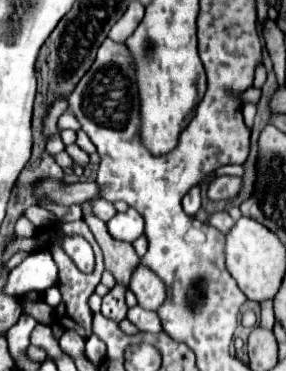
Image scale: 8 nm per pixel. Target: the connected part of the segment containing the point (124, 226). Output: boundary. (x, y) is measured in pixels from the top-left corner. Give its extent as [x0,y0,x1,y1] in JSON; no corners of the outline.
[106,208,144,242]

